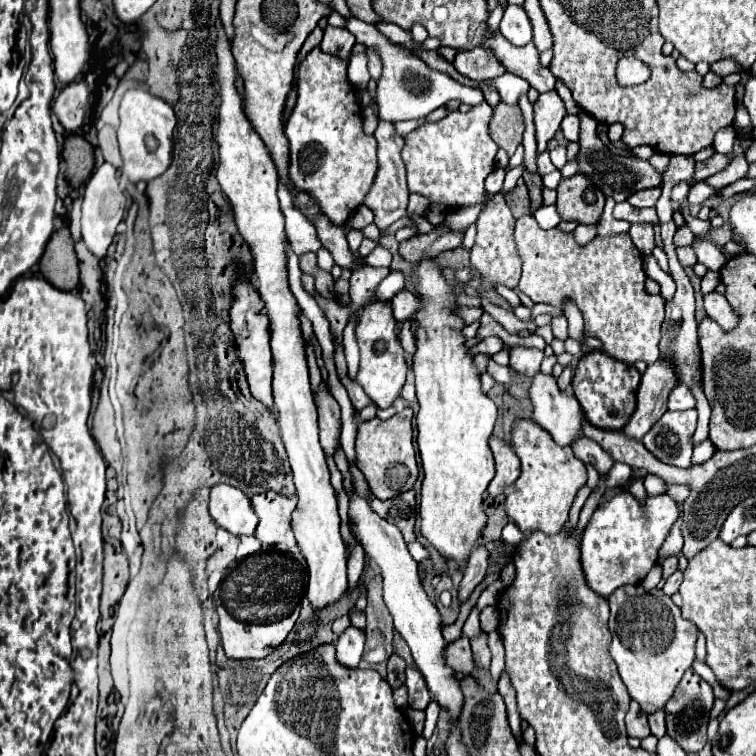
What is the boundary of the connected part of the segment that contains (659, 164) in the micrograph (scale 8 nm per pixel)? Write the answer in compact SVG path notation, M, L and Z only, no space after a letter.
M655 152L650 158L649 162L655 167L657 171L663 176L665 173L668 163L669 163L670 155L662 154L660 152Z

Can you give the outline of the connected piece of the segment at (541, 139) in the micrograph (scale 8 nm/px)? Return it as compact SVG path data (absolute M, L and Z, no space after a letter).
M556 90L540 94L540 98L534 104L538 152L546 152L546 144L556 134L556 130L560 128L564 114L566 114L566 108L564 108L564 102Z

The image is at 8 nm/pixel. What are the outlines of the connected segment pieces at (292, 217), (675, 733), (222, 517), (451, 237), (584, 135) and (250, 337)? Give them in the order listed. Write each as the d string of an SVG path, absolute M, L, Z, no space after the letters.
M279 179L278 198L282 213L286 214L286 234L288 234L288 242L292 246L292 250L300 256L304 252L318 252L318 248L322 246L318 236L316 236L316 228L312 226L310 220L306 220L304 216L300 216L300 212L296 210L294 202L288 192L288 189Z
M688 668L688 672L682 676L680 684L676 686L676 692L672 694L672 700L668 700L668 704L664 706L666 712L666 728L668 728L668 736L674 738L684 752L700 752L706 744L706 726L708 726L708 716L714 704L714 694L712 694L712 686L702 680L692 668Z
M216 484L210 488L210 516L218 526L232 534L250 536L258 524L248 494L228 484Z
M442 224L430 234L416 234L404 242L400 242L400 256L412 264L436 258L440 252L448 248L458 248L462 242L462 234L454 234L446 230Z
M578 112L580 116L580 152L578 152L578 172L584 174L586 178L592 180L592 184L596 184L604 196L614 198L616 202L626 200L628 196L632 196L638 190L644 188L654 188L656 184L660 184L660 176L658 172L648 164L648 160L634 160L634 158L620 158L620 160L612 160L608 154L608 148L602 144L602 140L596 134L596 124L598 120L594 116L590 116L588 112Z
M244 280L236 282L234 288L234 304L230 308L230 324L232 324L232 332L236 336L236 344L238 344L238 358L244 364L246 376L248 376L248 384L252 394L264 402L272 412L274 410L274 402L272 402L272 390L270 390L270 382L272 382L272 354L270 354L270 332L268 332L268 316L264 312L264 304L256 292L256 288Z

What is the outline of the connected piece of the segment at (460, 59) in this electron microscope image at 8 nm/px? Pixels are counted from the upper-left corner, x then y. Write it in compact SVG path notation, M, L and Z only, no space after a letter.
M486 48L458 52L452 64L462 76L468 76L470 80L488 80L506 72L506 68L496 60L496 56Z

